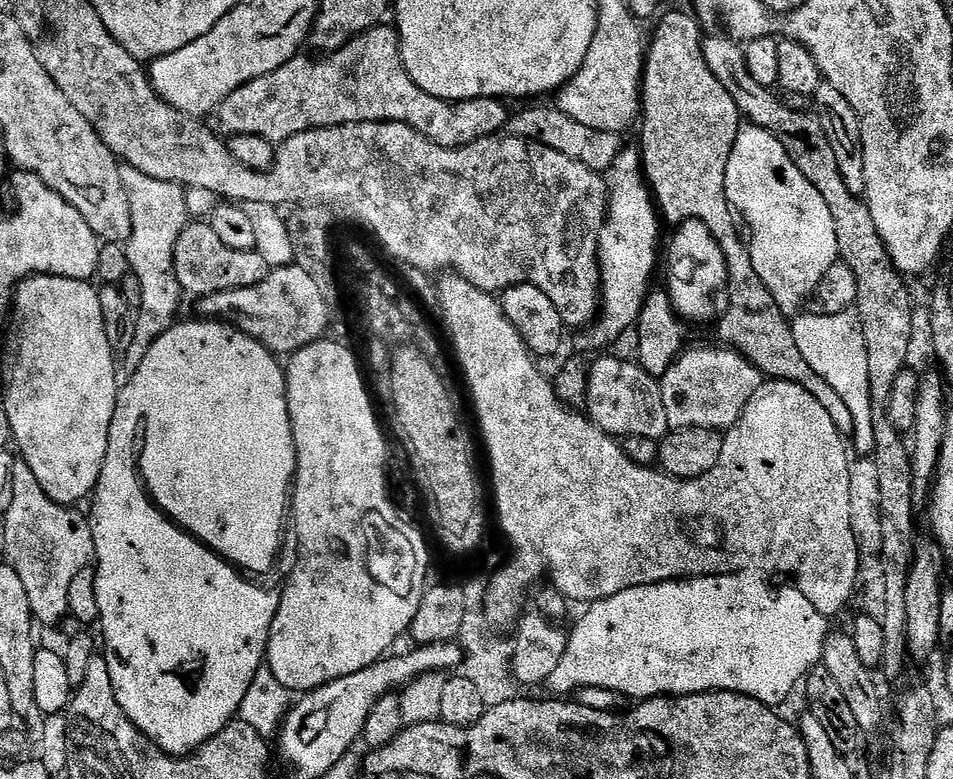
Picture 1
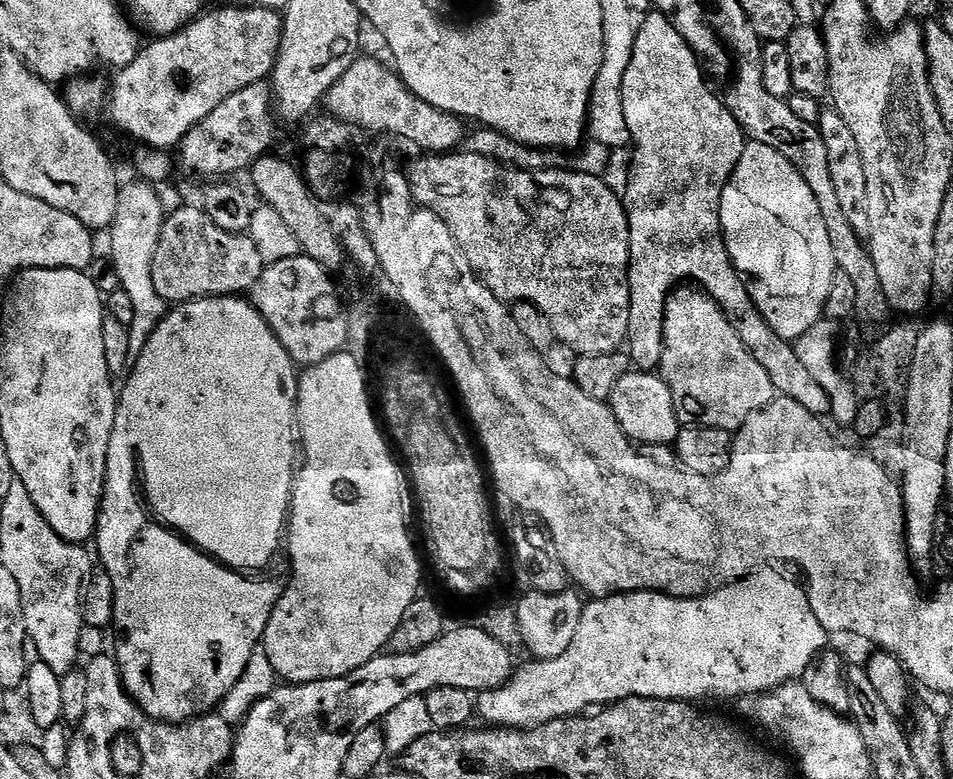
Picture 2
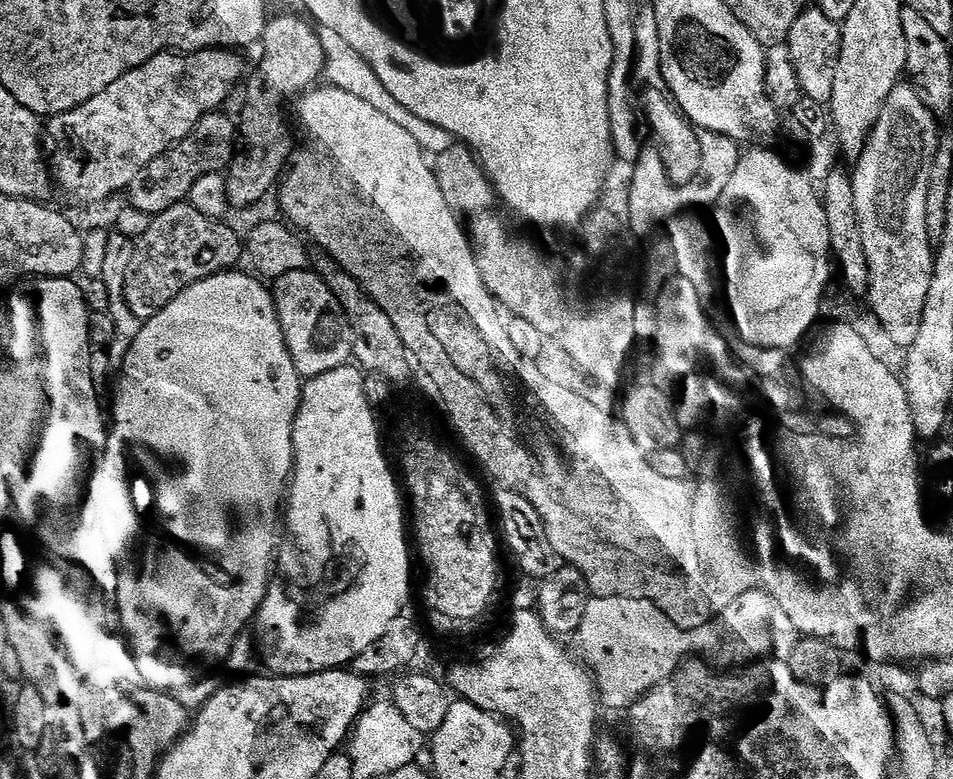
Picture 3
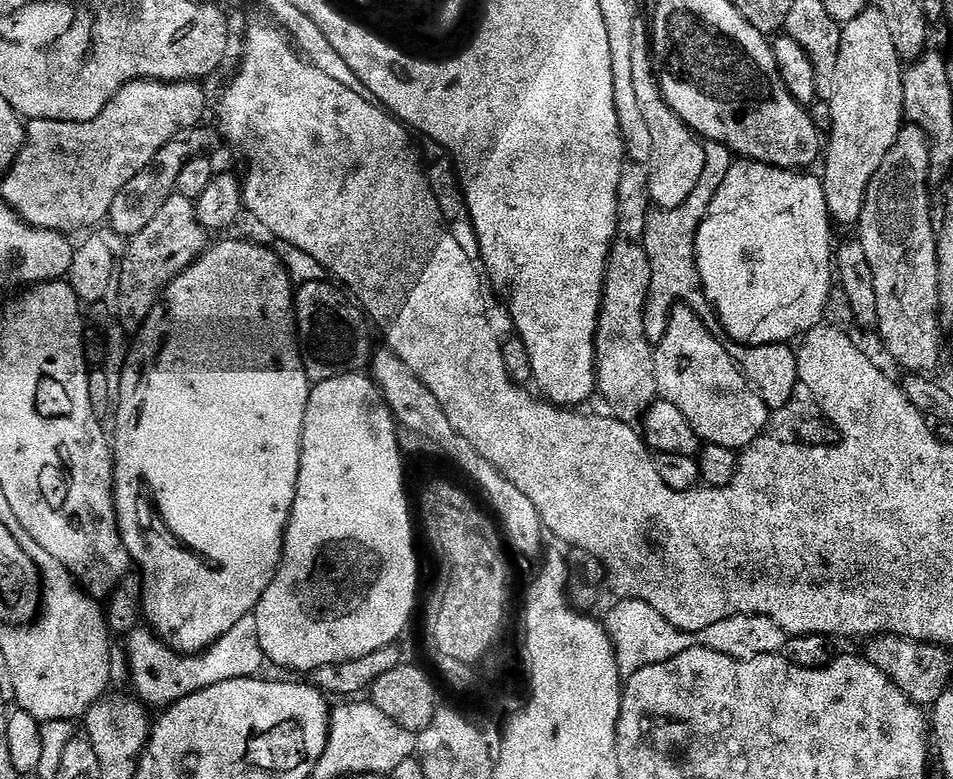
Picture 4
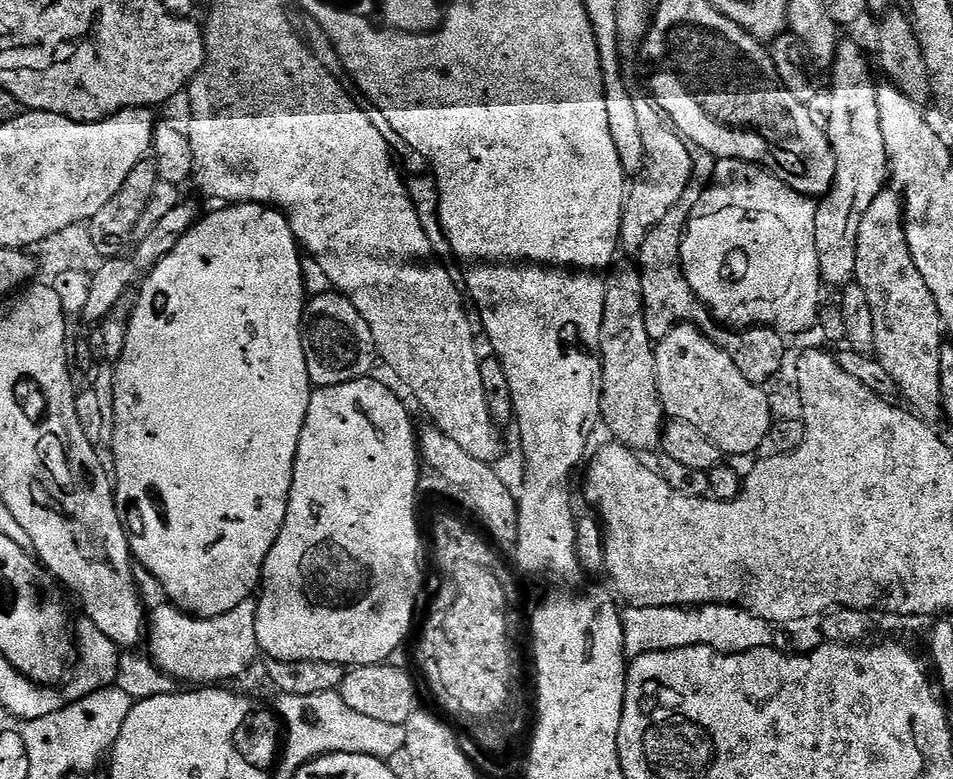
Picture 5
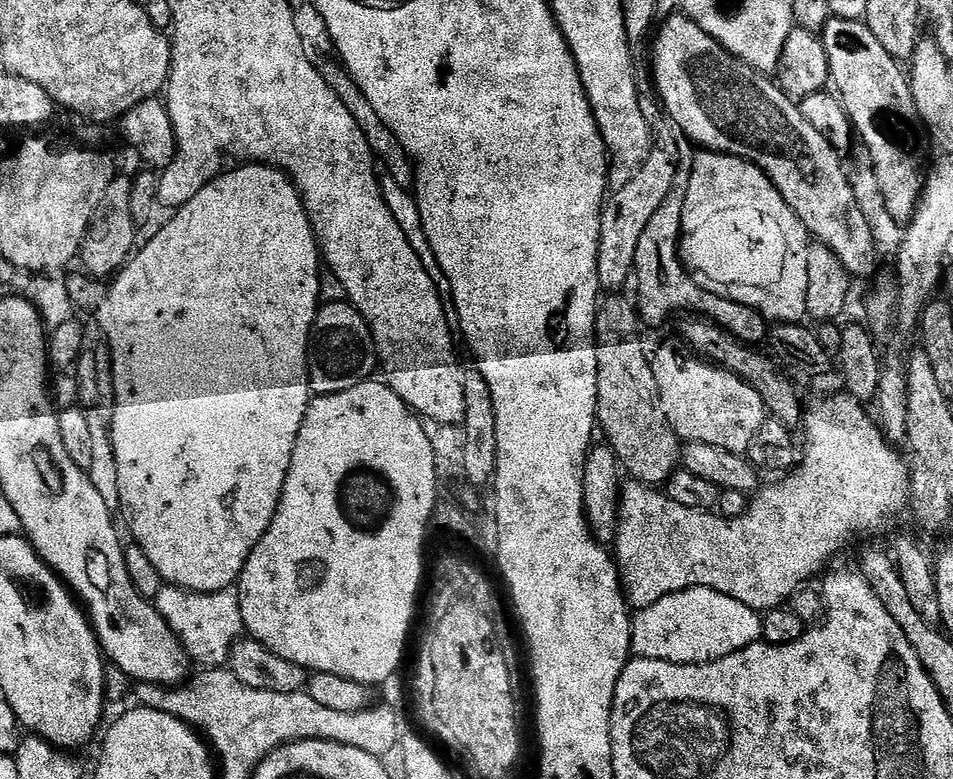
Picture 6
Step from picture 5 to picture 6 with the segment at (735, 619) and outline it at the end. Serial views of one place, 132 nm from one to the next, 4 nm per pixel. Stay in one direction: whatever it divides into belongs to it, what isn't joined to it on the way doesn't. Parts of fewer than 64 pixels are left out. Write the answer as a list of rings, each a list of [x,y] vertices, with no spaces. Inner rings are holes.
[[[687,588],[674,594],[666,594],[666,598],[658,598],[658,602],[639,609],[632,616],[632,656],[641,660],[661,660],[675,664],[709,664],[757,643],[763,634],[761,613],[738,602],[738,598],[718,594],[718,590],[709,588]]]

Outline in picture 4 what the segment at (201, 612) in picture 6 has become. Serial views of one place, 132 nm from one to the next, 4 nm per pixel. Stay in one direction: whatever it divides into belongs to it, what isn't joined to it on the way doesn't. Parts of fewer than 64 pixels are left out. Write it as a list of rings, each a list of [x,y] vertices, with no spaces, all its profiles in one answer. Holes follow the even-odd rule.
[[[255,615],[242,618],[242,622],[234,626],[234,630],[211,644],[205,652],[176,652],[147,626],[133,629],[127,634],[126,641],[131,687],[136,687],[135,695],[145,705],[153,709],[160,708],[159,710],[167,710],[182,698],[190,698],[192,694],[198,694],[210,686],[218,686],[218,682],[230,682],[234,678],[247,676],[259,677],[260,667],[265,667],[266,664],[264,651],[258,642],[258,622]]]

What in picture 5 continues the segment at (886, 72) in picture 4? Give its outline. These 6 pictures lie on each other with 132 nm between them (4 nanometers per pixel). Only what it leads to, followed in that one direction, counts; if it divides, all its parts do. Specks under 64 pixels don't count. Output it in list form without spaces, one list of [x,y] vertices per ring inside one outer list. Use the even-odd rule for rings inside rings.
[[[845,39],[837,47],[836,60],[832,63],[830,75],[832,85],[830,91],[834,98],[834,110],[830,110],[830,122],[827,126],[828,140],[832,143],[836,159],[836,173],[832,188],[816,205],[816,241],[818,242],[818,258],[820,259],[820,278],[825,285],[840,284],[847,286],[853,283],[858,258],[858,230],[862,227],[862,218],[866,218],[866,210],[885,191],[890,180],[890,161],[886,150],[886,138],[882,136],[882,122],[878,110],[878,80],[872,77],[872,68],[868,65],[868,56],[855,44]]]

